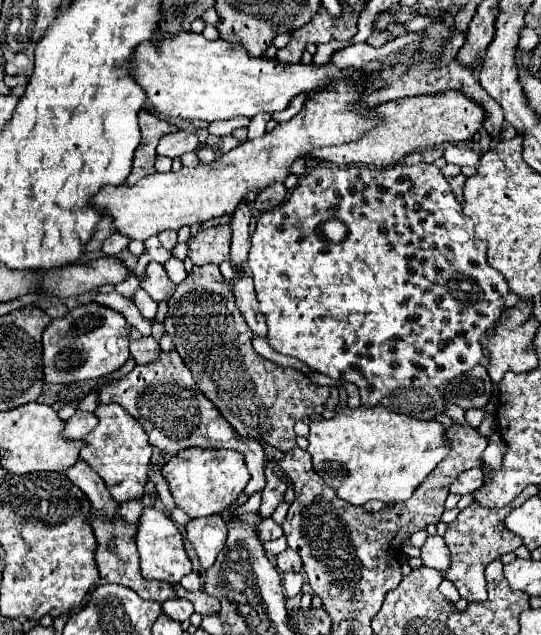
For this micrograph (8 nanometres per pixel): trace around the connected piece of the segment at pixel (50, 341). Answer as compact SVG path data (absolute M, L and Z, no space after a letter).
M94 301L74 307L62 319L52 319L42 335L42 351L46 357L44 379L48 383L74 383L108 377L130 357L130 329L132 325L122 313Z

